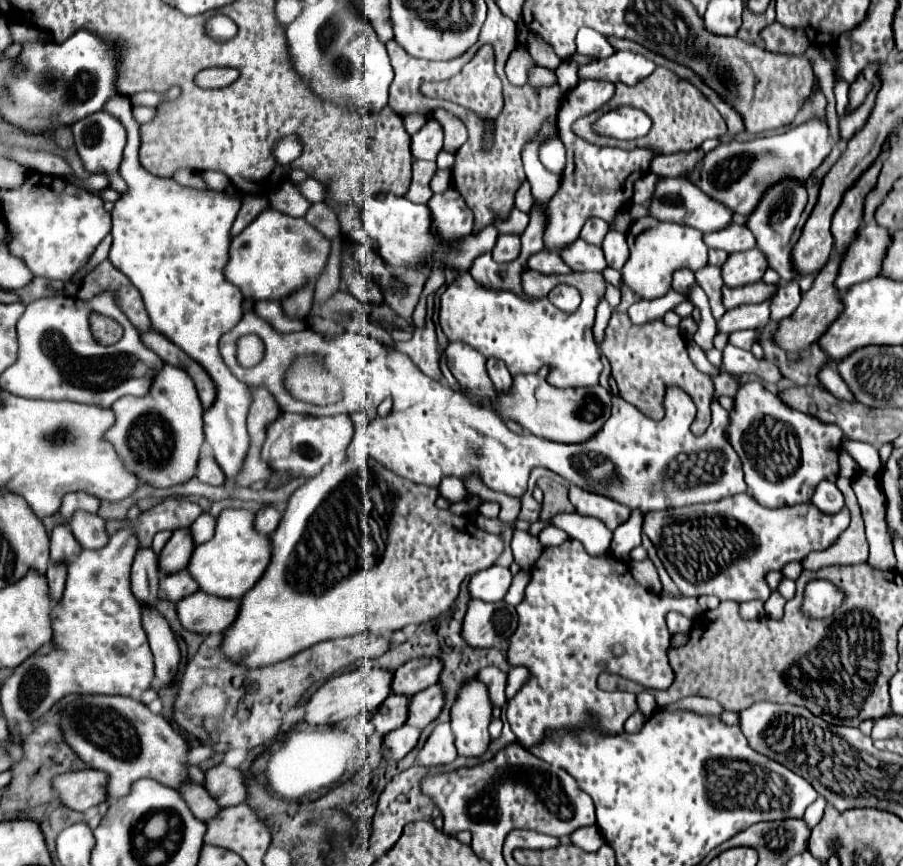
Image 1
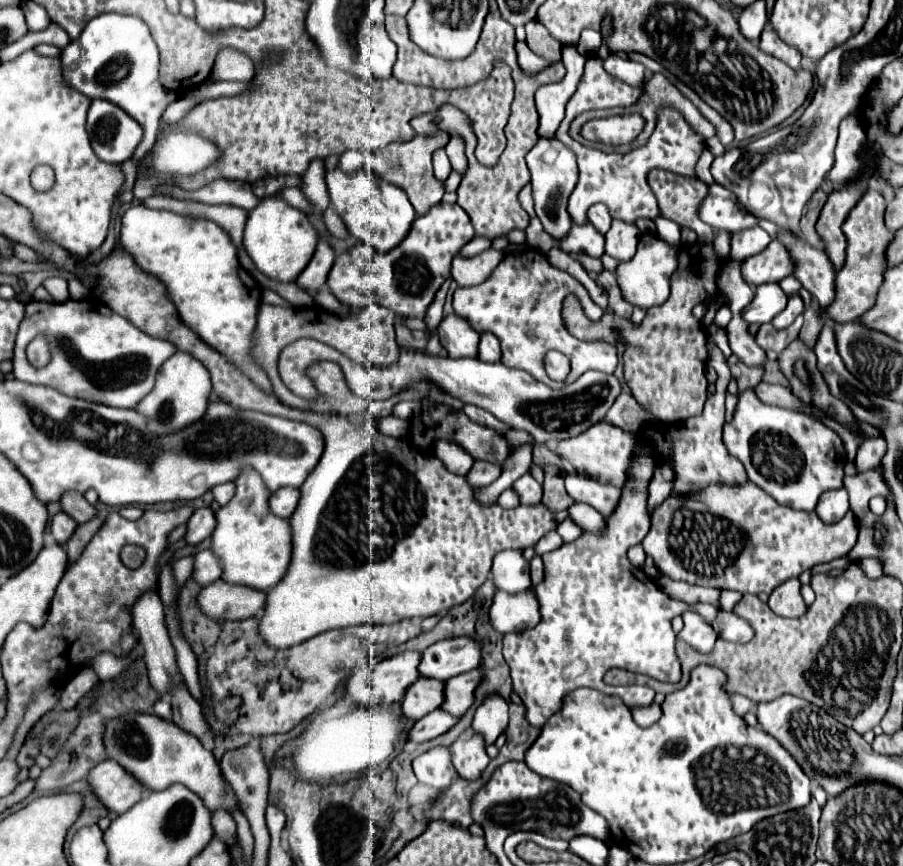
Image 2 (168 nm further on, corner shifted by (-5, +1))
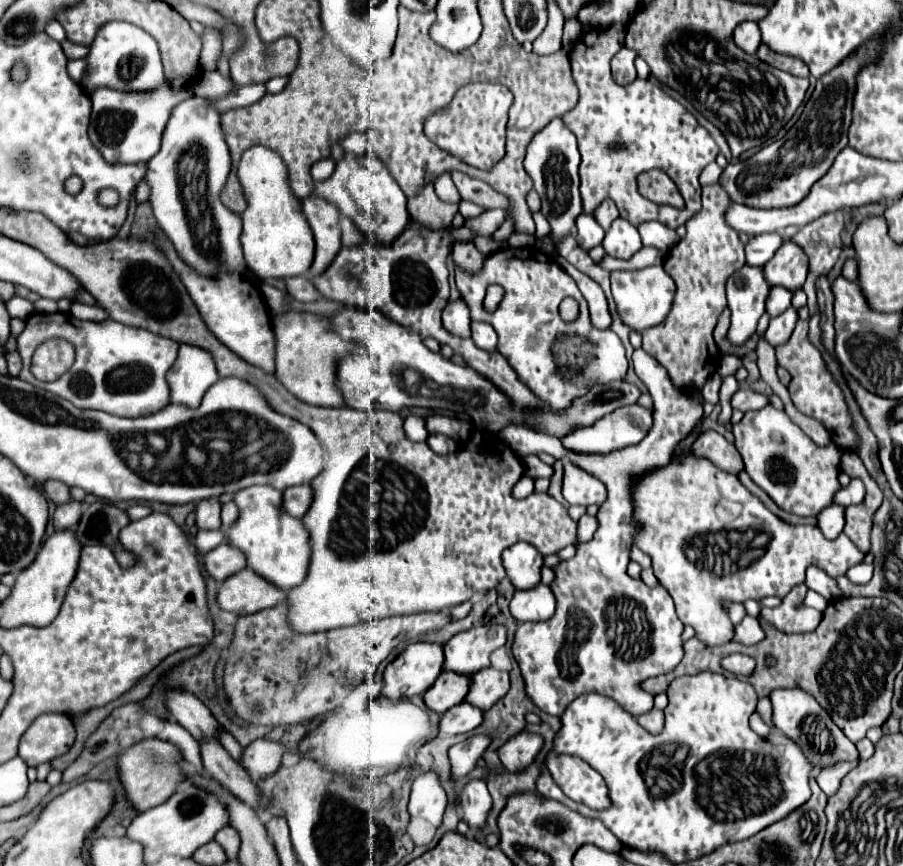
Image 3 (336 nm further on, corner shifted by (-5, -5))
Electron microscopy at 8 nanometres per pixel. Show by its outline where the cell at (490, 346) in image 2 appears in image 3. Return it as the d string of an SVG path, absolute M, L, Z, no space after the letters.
M472 322L472 340L474 344L484 352L496 352L498 336L490 324L484 322Z

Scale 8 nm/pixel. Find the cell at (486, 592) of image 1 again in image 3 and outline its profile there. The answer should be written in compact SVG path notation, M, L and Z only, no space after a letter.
M518 542L516 546L506 548L502 554L502 564L516 590L530 590L540 584L542 556L534 546L528 546L528 542Z

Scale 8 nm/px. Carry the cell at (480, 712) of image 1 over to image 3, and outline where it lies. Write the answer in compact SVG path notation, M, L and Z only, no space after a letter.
M472 778L462 788L460 798L462 798L462 804L460 804L462 820L468 822L470 826L480 828L488 816L488 810L492 808L492 798L488 794L486 780L484 778Z

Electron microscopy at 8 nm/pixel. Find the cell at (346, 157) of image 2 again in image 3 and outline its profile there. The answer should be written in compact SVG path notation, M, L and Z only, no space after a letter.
M352 132L348 134L342 142L342 148L346 150L346 154L356 154L356 156L362 156L368 152L368 136L366 134L360 134L360 132Z

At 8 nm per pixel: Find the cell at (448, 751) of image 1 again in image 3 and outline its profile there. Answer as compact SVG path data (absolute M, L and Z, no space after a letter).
M434 770L422 772L412 786L412 794L410 794L410 804L408 804L408 812L410 816L418 816L428 820L430 824L434 824L436 828L442 822L442 814L448 806L448 796L446 790L440 788L442 780Z

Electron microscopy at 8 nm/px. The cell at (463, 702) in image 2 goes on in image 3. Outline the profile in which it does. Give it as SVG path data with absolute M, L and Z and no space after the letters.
M484 668L470 676L470 690L464 698L464 702L470 702L472 706L480 710L492 708L492 704L498 702L508 692L510 678L508 672L500 672L496 668Z

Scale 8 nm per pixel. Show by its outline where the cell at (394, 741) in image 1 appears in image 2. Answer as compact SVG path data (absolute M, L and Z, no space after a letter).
M434 710L414 724L414 728L410 730L410 740L414 740L414 742L432 740L432 738L448 732L452 726L456 726L458 720L460 718L456 718L444 710Z

